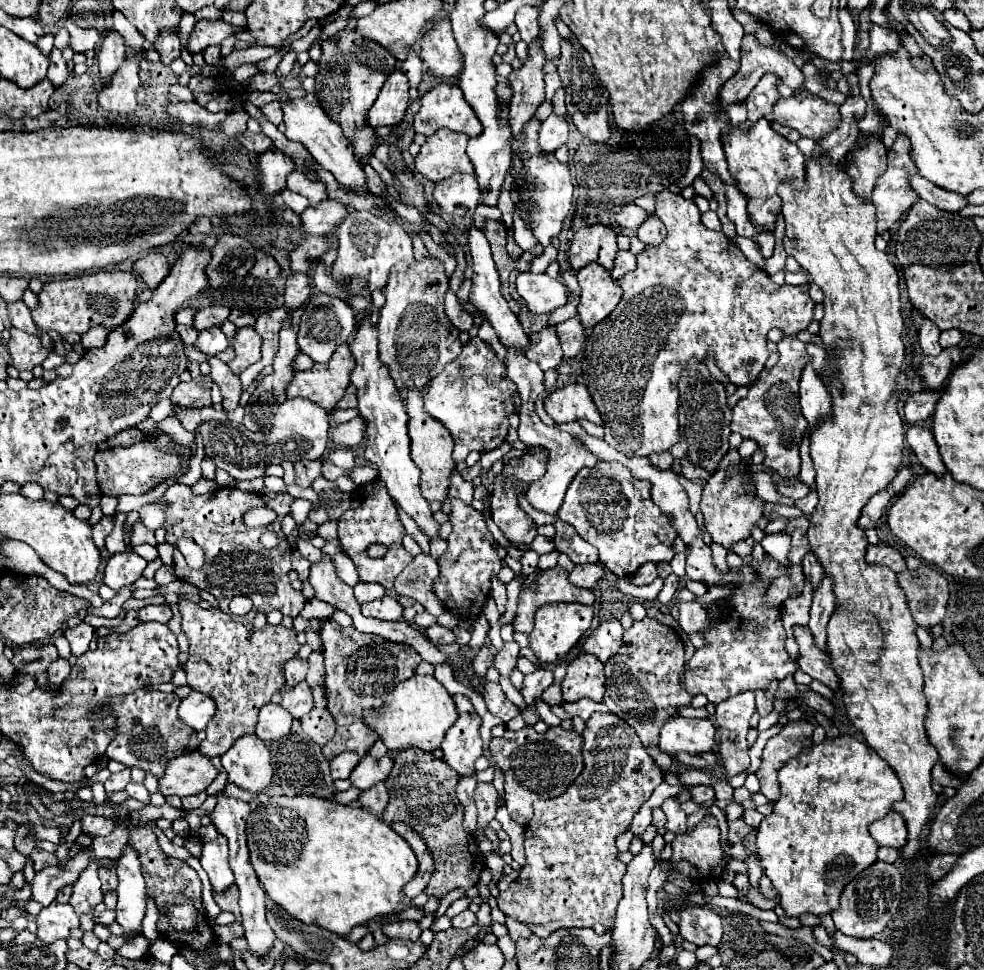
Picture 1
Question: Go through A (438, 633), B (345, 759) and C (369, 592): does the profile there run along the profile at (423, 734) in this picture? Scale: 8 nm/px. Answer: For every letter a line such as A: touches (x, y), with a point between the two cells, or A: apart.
A: apart
B: apart
C: apart

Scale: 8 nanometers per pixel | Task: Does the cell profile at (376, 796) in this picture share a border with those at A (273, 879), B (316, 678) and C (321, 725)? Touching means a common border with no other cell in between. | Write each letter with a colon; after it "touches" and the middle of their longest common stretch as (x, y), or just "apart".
A: touches (368, 810)
B: apart
C: apart

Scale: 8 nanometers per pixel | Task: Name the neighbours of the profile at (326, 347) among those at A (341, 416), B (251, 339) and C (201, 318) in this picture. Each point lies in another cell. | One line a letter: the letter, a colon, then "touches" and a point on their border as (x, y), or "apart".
A: apart
B: apart
C: apart

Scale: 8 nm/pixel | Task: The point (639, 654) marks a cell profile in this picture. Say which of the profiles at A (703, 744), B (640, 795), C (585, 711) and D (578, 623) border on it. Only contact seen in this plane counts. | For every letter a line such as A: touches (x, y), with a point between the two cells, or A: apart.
A: touches (663, 725)
B: touches (629, 726)
C: touches (607, 706)
D: apart

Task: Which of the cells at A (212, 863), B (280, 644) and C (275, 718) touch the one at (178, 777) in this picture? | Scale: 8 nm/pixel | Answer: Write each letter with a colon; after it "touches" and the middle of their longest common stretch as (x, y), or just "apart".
A: apart
B: touches (204, 753)
C: apart

